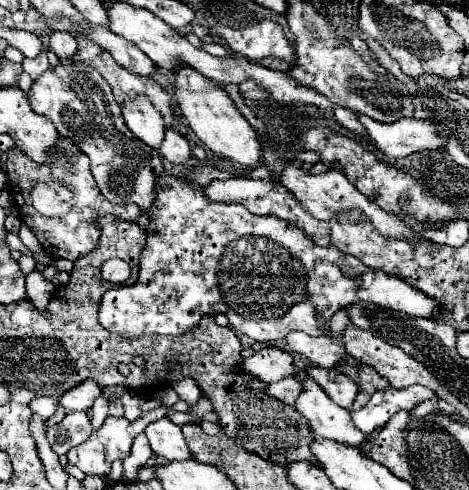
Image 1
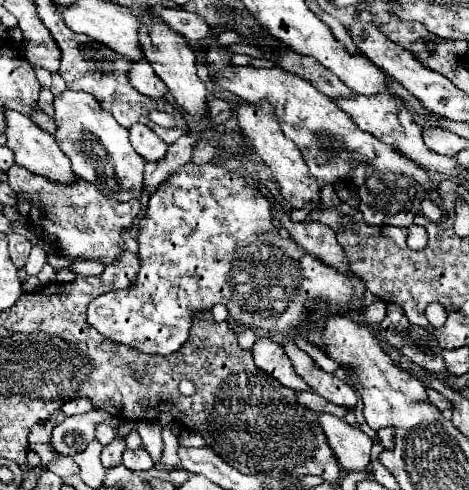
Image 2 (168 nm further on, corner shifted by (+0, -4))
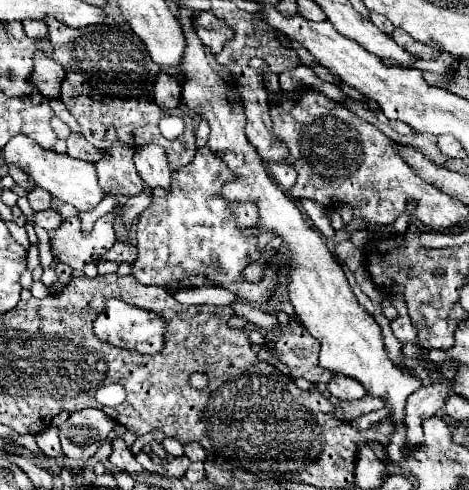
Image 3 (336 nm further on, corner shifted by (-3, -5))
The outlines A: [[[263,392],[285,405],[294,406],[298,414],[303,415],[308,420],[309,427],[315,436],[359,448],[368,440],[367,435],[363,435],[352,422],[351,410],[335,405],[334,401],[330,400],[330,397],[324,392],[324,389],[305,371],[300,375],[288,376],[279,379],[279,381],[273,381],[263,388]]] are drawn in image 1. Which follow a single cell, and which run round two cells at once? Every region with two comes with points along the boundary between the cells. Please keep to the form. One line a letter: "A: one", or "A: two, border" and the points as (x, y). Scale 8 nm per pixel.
A: two, border (298, 375), (301, 389), (295, 398), (294, 405)

